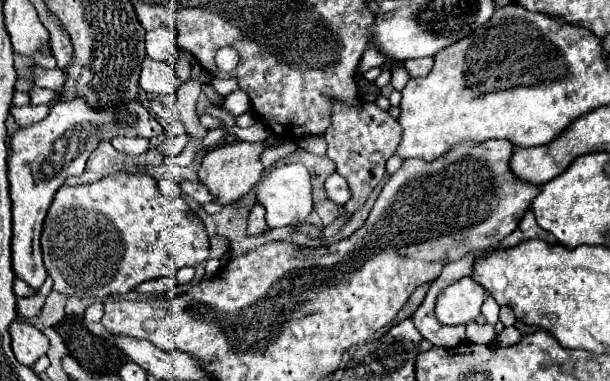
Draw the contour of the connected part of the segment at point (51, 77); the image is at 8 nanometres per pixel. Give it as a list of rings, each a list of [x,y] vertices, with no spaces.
[[[34,66],[32,72],[36,74],[36,86],[42,86],[42,88],[50,88],[54,92],[62,92],[64,90],[64,82],[66,82],[66,76],[56,68],[56,70],[46,70],[46,68],[40,68],[40,66]]]

